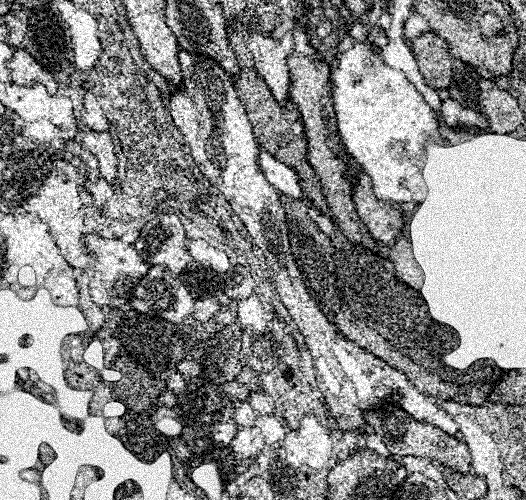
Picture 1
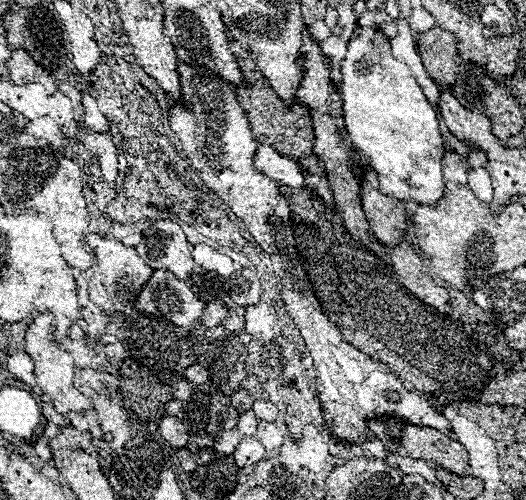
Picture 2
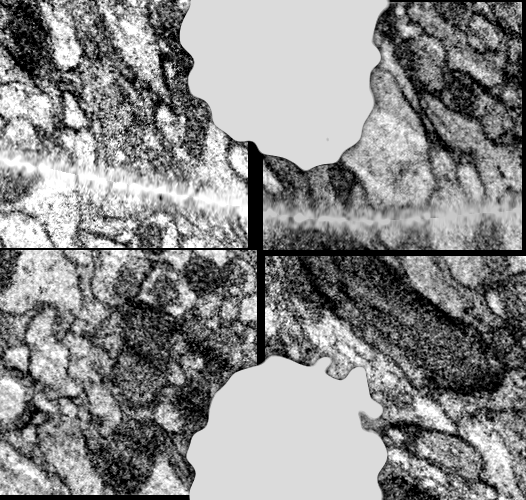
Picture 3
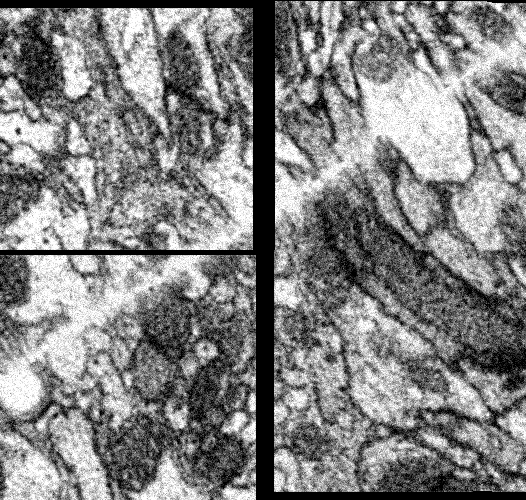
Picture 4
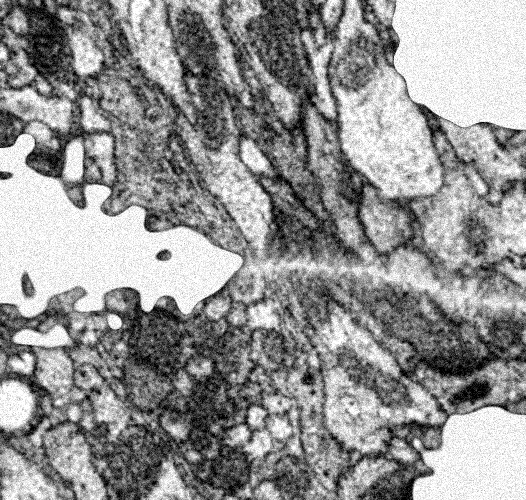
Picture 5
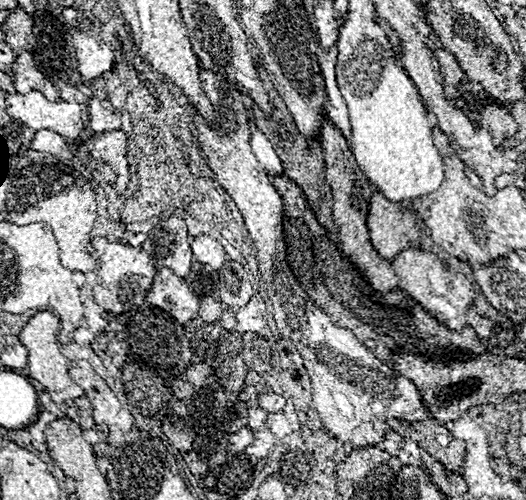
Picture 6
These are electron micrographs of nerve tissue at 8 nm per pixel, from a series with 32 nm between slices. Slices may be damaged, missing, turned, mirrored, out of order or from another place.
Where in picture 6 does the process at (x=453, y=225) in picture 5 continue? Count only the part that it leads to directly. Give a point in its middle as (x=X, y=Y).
(x=461, y=218)

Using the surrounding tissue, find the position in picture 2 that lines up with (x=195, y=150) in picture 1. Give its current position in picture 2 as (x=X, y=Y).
(x=191, y=157)

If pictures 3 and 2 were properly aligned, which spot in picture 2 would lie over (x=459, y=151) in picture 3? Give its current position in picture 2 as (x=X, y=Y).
(x=471, y=154)

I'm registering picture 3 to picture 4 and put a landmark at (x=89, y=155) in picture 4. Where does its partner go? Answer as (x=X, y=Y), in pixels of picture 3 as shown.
(x=90, y=130)

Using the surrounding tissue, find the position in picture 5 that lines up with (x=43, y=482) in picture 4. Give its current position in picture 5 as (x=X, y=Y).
(x=41, y=499)

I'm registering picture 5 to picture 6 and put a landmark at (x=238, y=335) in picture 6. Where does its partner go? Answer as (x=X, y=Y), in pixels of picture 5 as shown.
(x=248, y=331)

